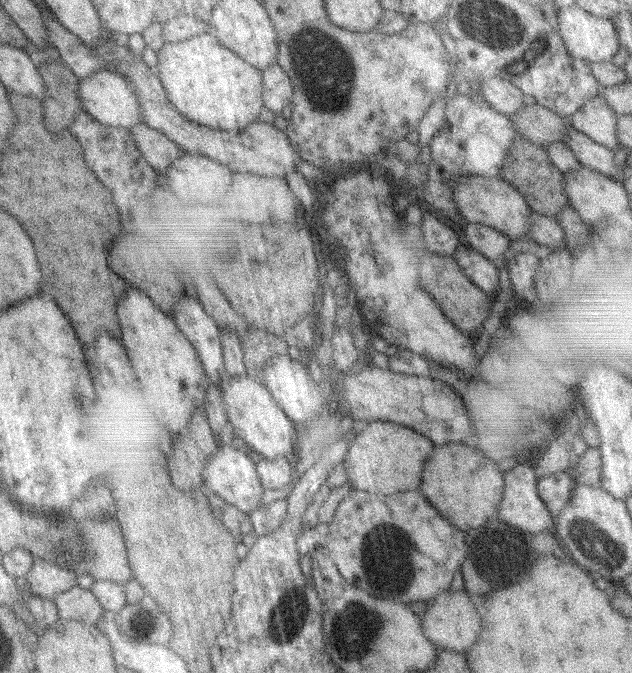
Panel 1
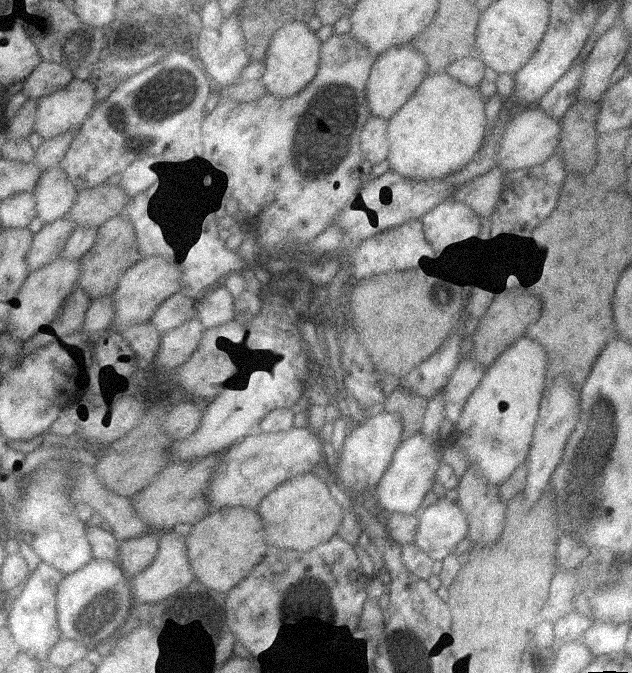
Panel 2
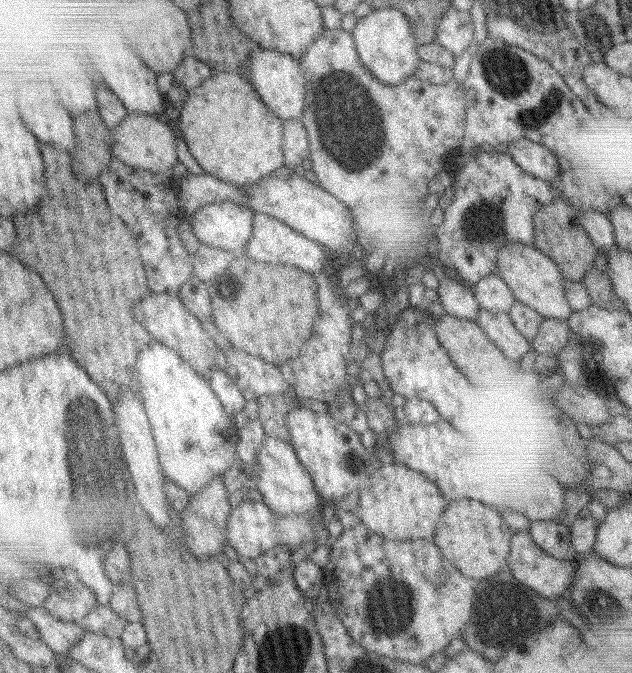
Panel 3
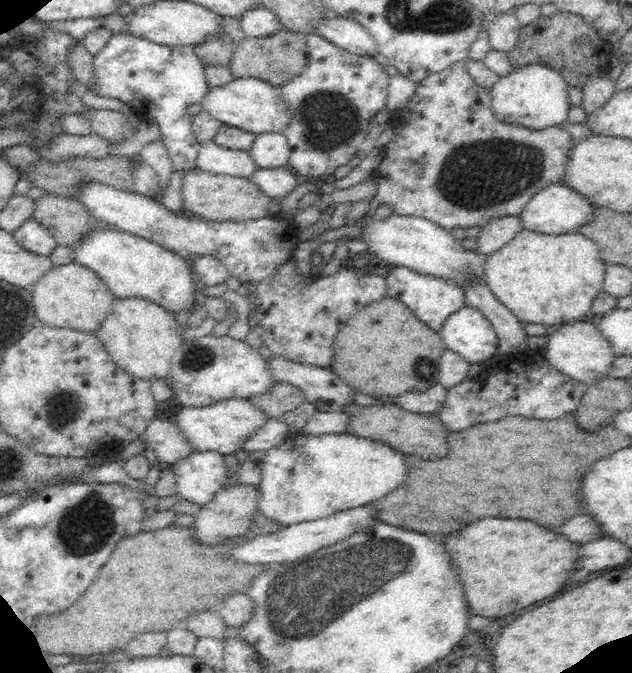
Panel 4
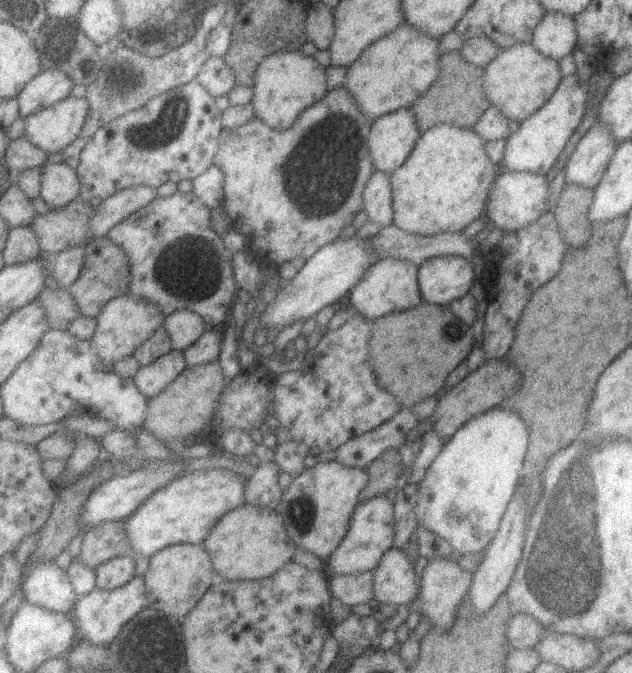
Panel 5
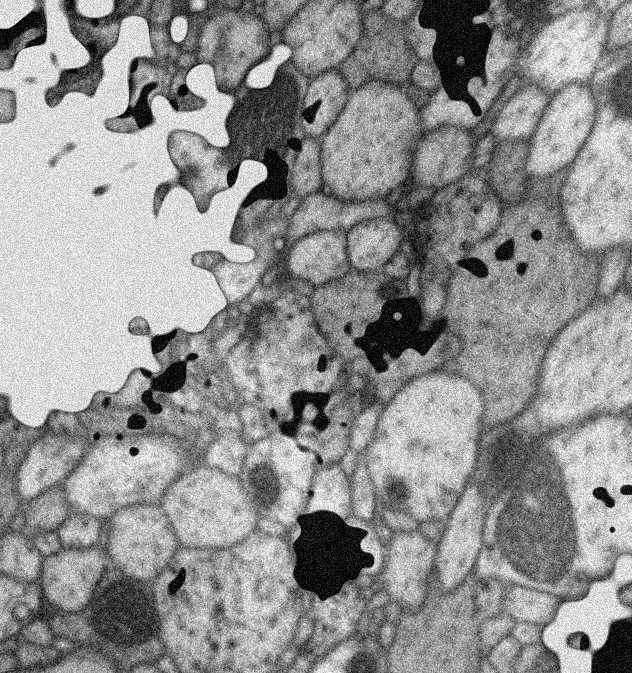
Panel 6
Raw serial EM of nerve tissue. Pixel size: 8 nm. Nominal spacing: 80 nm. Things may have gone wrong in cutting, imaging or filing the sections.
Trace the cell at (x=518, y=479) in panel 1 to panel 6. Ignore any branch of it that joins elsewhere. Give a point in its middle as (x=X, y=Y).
(x=68, y=584)

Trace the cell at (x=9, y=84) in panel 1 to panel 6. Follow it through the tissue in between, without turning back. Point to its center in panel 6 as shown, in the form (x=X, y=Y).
(x=570, y=114)

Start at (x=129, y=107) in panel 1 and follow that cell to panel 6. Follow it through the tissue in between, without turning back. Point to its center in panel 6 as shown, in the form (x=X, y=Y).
(x=442, y=155)

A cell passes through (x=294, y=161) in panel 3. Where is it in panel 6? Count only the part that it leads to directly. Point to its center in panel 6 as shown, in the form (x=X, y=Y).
(x=306, y=177)

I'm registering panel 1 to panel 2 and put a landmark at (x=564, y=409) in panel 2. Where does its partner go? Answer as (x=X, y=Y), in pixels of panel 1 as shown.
(x=114, y=377)

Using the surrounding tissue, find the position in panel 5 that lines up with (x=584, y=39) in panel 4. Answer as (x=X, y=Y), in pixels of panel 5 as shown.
(x=277, y=9)

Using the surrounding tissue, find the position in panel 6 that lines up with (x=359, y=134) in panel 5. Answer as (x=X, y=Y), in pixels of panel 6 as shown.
(x=301, y=89)

